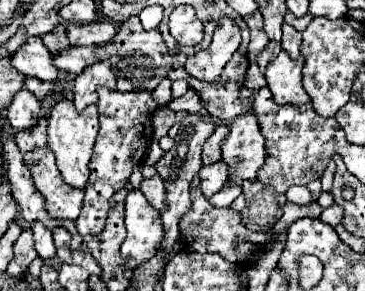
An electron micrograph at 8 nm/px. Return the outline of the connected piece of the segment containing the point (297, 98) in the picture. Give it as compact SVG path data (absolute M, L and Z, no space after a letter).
M284 51L272 59L264 71L272 97L278 105L302 105L308 103L308 93L302 87L304 59L290 59Z

